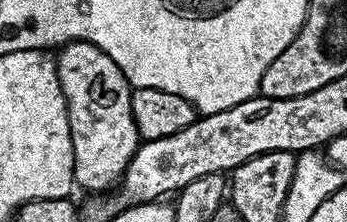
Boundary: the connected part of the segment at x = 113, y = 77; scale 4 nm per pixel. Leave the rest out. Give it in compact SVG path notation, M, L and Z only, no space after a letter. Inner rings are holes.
M72 41L63 46L56 57L56 70L68 104L76 164L75 184L89 189L89 194L103 194L123 177L142 140L134 123L133 88L122 75L118 63L88 41Z

